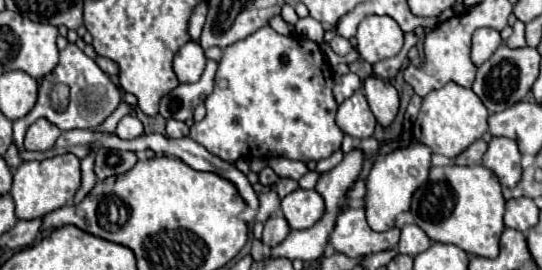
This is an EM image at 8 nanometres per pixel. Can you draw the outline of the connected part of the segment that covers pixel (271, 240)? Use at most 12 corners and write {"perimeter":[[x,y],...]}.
{"perimeter":[[285,218],[265,222],[261,242],[275,248],[289,234]]}

